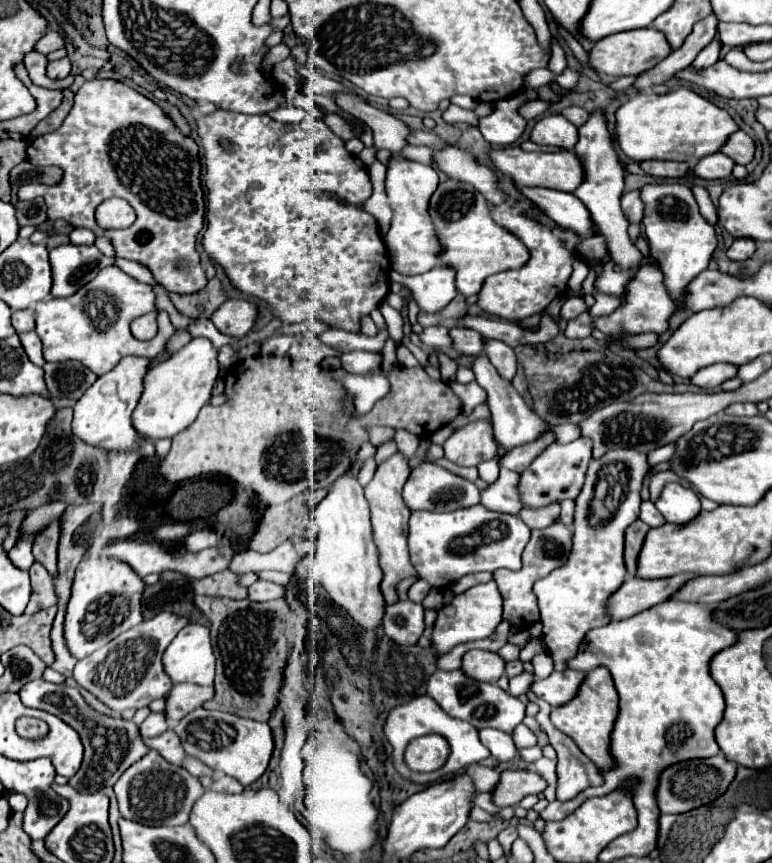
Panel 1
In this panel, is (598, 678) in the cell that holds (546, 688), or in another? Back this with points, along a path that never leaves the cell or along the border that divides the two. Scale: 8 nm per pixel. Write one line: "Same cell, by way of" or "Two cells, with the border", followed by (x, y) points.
Two cells, with the border (552, 708), (561, 707), (561, 705), (572, 701), (577, 696), (581, 685), (584, 684), (586, 674)

